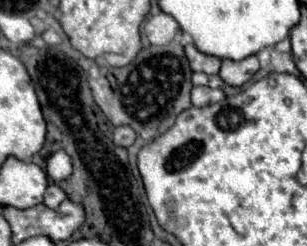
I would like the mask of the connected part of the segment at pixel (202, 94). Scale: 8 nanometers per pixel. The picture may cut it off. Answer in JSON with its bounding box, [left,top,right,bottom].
[191,86,211,106]

